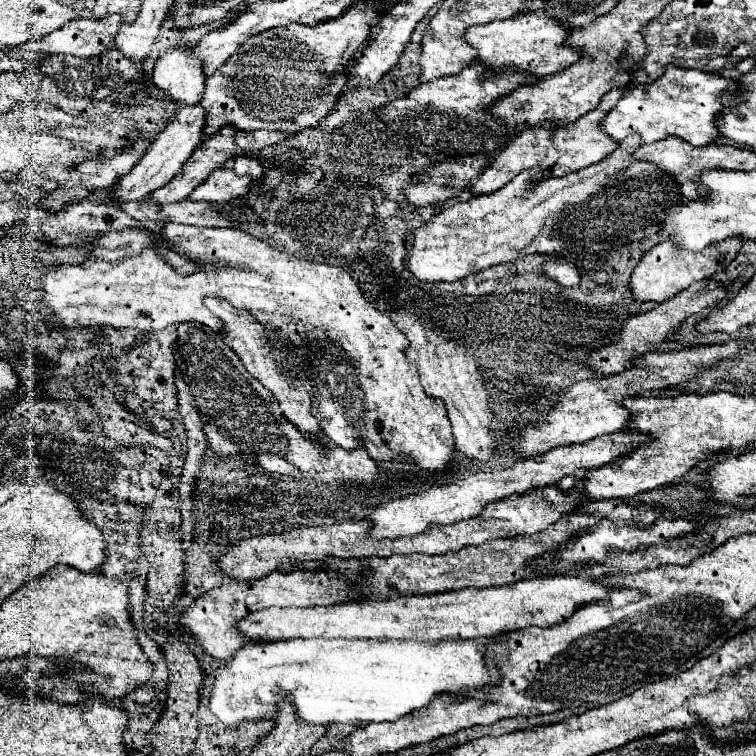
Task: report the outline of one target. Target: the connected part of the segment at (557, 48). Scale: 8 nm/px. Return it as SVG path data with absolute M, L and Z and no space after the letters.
M530 11L526 15L510 17L510 19L498 19L486 25L474 25L466 31L466 41L478 49L478 59L486 63L488 71L486 75L492 75L504 65L516 65L524 71L530 71L536 77L546 77L552 73L558 73L584 57L584 49L574 49L568 43L572 29L566 21L556 19L548 15L546 11Z

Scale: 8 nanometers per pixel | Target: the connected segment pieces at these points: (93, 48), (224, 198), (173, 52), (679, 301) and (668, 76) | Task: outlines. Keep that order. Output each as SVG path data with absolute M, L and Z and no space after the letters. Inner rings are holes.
M108 15L104 19L78 19L70 25L50 33L50 41L34 41L24 45L30 51L44 51L50 55L66 53L76 57L94 57L114 49L114 37L122 25L122 15Z
M220 169L214 171L208 181L204 181L200 187L196 187L188 199L192 201L216 201L216 203L228 203L230 199L246 195L258 181L252 177L238 177L234 169ZM238 179L238 183L230 181Z
M168 49L156 59L152 81L170 93L178 107L196 105L202 99L204 71L202 59L194 57L192 49Z
M706 279L706 281L698 281L694 285L690 285L686 291L678 293L676 297L668 299L666 303L660 303L656 309L652 311L646 311L646 313L640 313L640 315L634 315L630 321L626 321L620 337L616 343L600 349L598 353L590 355L590 361L586 361L586 367L588 369L594 369L596 373L600 375L614 375L614 373L620 373L624 369L630 369L634 365L634 359L636 357L642 357L644 353L650 353L650 351L656 351L658 347L662 347L664 343L666 345L672 345L670 349L680 349L680 347L694 347L694 345L680 345L680 343L672 343L670 335L674 335L682 321L696 315L696 313L702 313L706 307L712 307L716 305L718 301L722 301L726 297L726 285L718 285L714 279Z
M670 67L662 75L662 81L654 81L654 85L628 87L618 105L602 121L602 129L616 141L622 141L630 133L640 133L644 143L676 135L694 147L710 145L720 137L716 115L724 111L728 95L738 95L738 89L738 81L726 79L718 73Z

